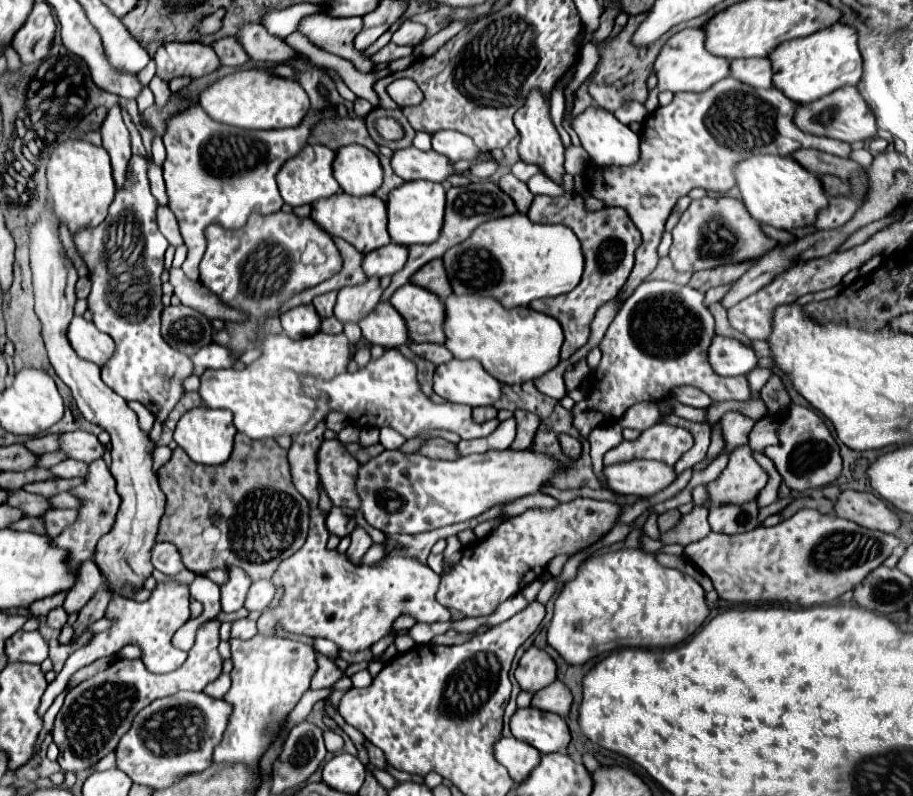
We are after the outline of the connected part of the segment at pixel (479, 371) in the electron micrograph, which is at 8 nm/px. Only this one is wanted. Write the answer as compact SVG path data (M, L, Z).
M452 358L434 370L434 392L468 406L492 406L500 398L500 382L490 376L478 360Z

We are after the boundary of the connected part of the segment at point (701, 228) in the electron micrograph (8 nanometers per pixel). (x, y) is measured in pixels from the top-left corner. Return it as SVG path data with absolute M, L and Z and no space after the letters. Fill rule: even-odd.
M704 196L700 200L692 200L686 212L680 216L678 224L674 226L670 260L674 270L678 272L696 272L696 270L716 268L718 264L736 264L736 260L758 260L764 254L772 252L776 246L778 242L762 232L760 224L748 214L742 200L728 196L720 196L720 198ZM712 220L716 220L718 224L712 224ZM722 230L732 236L730 238L732 248L720 248L720 246L728 246L728 240L724 240L724 244L718 242Z

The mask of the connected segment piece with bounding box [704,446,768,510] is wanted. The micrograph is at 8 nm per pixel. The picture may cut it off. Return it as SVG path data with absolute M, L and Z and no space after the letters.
M742 446L732 452L724 472L706 486L708 502L704 508L724 506L724 504L744 504L756 500L758 492L768 482L768 474L752 458L749 446Z

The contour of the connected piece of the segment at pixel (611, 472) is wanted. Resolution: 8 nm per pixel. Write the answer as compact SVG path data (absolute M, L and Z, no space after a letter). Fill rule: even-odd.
M632 460L604 468L614 492L624 496L652 496L676 480L672 466L656 460Z

